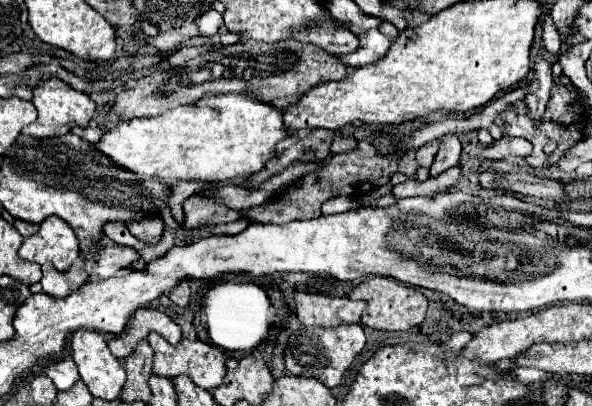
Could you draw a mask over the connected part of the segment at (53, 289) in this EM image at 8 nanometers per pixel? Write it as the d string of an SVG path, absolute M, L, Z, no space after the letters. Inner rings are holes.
M43 264L41 270L43 270L43 278L41 278L43 292L49 296L55 296L55 298L69 296L87 280L87 272L79 264L71 266L67 272L55 270L51 264Z

